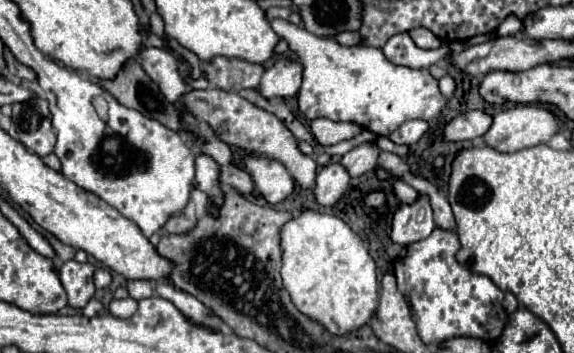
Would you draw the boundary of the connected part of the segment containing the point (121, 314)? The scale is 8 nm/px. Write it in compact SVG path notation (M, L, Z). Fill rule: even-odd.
M125 298L125 300L113 300L109 304L109 312L117 318L131 318L137 310L137 300L133 298Z

